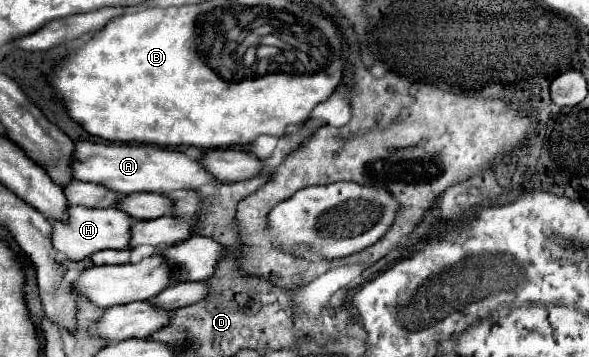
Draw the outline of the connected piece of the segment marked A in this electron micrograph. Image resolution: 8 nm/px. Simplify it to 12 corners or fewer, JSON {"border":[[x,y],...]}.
{"border":[[76,143],[74,179],[122,195],[214,185],[182,151]]}

